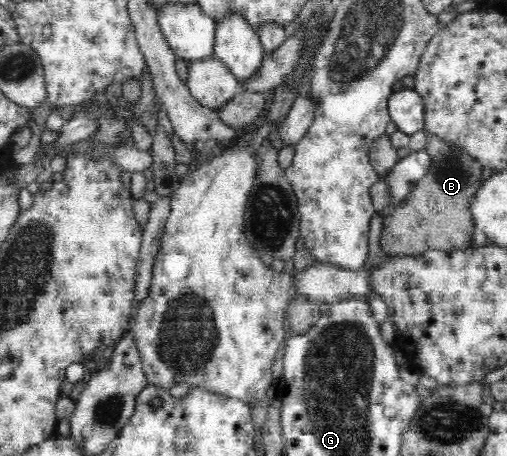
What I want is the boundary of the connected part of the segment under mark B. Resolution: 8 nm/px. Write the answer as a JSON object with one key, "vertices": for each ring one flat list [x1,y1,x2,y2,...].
{"vertices":[[429,129,423,130,426,136,424,151,430,156,431,162,426,175,414,186,413,193,403,203,403,206,391,213,385,219,385,234,381,237,382,251,398,252,400,254,420,254,425,250,466,250,472,246,475,221,471,212,471,203,478,189,483,184,482,170,485,165,469,154,460,143,438,137]]}

